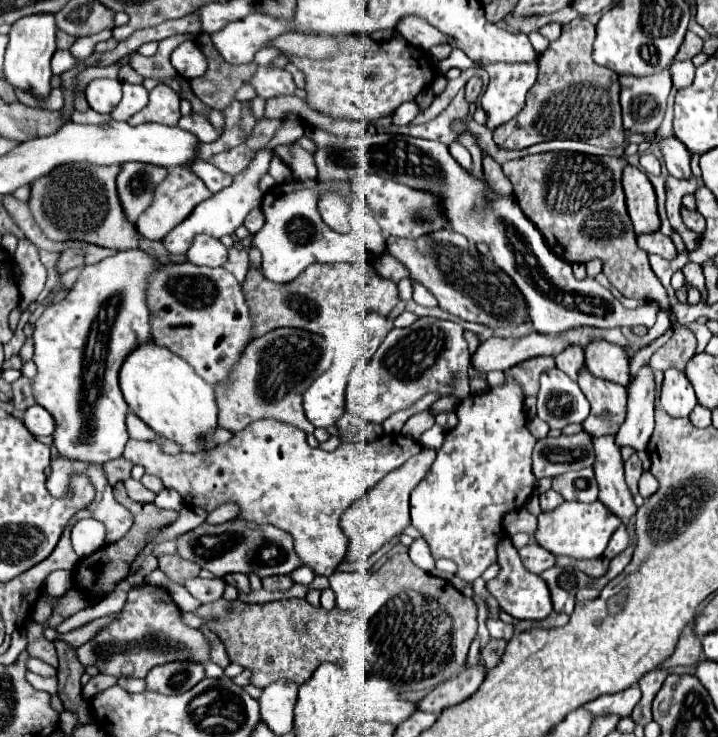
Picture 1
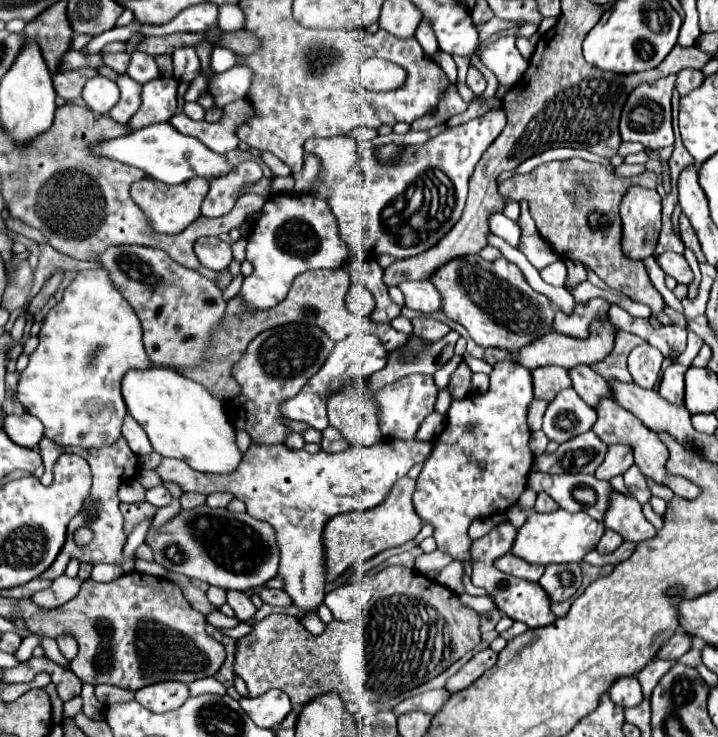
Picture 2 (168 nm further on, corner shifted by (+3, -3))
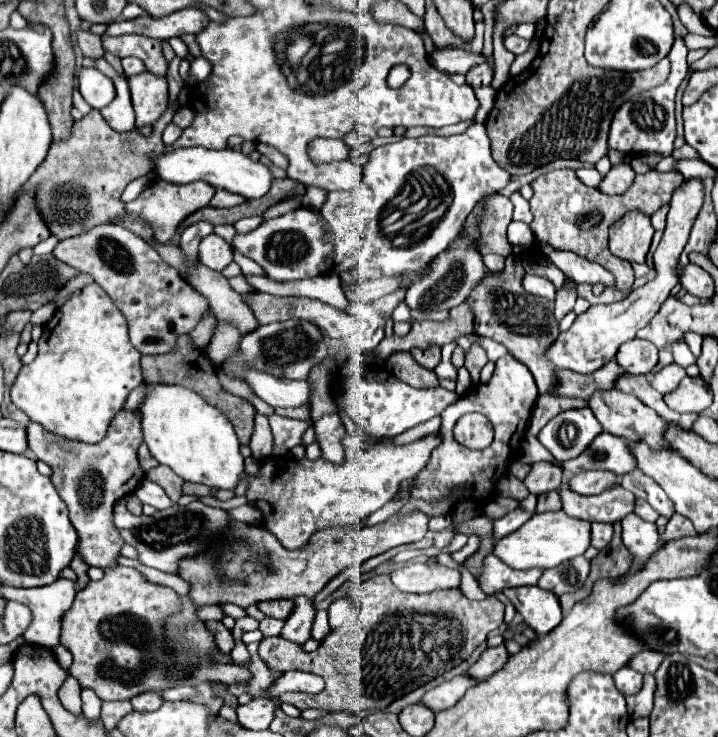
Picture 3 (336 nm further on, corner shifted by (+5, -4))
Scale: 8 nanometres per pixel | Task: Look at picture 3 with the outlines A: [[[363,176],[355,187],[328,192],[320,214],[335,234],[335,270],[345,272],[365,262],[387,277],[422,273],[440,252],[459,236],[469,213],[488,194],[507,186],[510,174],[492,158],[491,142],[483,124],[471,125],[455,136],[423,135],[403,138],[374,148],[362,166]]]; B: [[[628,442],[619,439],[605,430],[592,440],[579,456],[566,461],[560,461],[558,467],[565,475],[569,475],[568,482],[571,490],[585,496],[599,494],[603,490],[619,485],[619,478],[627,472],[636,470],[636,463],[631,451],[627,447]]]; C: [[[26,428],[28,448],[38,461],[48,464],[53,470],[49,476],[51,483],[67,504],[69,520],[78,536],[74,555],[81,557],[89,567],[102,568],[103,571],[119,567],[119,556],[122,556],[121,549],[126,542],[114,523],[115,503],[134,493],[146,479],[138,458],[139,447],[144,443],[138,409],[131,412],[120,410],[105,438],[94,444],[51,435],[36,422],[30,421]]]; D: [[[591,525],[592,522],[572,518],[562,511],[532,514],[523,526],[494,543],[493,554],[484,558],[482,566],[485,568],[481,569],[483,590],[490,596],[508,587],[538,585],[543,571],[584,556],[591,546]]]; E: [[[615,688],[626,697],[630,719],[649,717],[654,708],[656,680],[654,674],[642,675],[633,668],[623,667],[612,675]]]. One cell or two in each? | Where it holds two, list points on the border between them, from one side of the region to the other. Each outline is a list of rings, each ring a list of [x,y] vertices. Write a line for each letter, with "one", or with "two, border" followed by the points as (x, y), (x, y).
A: one
B: two, border (569, 476), (585, 470), (608, 469), (619, 477)
C: one
D: two, border (493, 554), (516, 569), (538, 567), (542, 571)
E: two, border (643, 675), (640, 689), (633, 695), (625, 696)

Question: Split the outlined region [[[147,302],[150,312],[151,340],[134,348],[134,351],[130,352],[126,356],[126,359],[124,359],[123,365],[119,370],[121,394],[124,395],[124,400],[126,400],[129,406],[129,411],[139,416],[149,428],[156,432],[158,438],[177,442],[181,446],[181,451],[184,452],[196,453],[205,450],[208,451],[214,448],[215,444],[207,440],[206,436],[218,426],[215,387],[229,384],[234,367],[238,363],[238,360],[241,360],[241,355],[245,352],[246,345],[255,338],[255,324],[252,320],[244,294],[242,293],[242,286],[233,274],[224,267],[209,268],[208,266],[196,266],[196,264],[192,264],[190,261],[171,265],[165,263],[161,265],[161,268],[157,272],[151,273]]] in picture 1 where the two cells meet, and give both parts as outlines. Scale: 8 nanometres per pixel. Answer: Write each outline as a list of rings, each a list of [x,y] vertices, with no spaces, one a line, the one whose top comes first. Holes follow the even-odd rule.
[[[190,261],[184,263],[174,264],[162,264],[161,268],[157,272],[151,273],[151,279],[149,279],[148,294],[147,294],[148,308],[150,312],[150,324],[151,324],[151,340],[159,344],[161,347],[169,348],[172,352],[175,352],[181,359],[187,360],[196,370],[197,375],[200,375],[201,379],[213,387],[221,387],[221,385],[229,384],[231,380],[234,367],[238,360],[241,360],[241,355],[246,350],[246,345],[255,338],[255,324],[252,320],[249,306],[246,303],[244,294],[242,293],[242,286],[240,282],[224,267],[209,268],[208,266],[196,266]]]
[[[153,340],[134,348],[119,370],[119,386],[129,411],[139,416],[158,438],[177,442],[181,451],[196,453],[215,447],[206,436],[218,426],[215,387],[197,375],[181,356]]]

